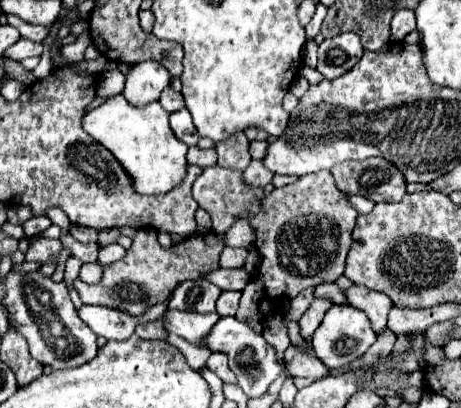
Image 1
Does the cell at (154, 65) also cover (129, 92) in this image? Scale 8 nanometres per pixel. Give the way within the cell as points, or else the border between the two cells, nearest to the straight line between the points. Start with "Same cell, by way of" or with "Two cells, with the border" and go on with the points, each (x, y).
Same cell, by way of (141, 78)

